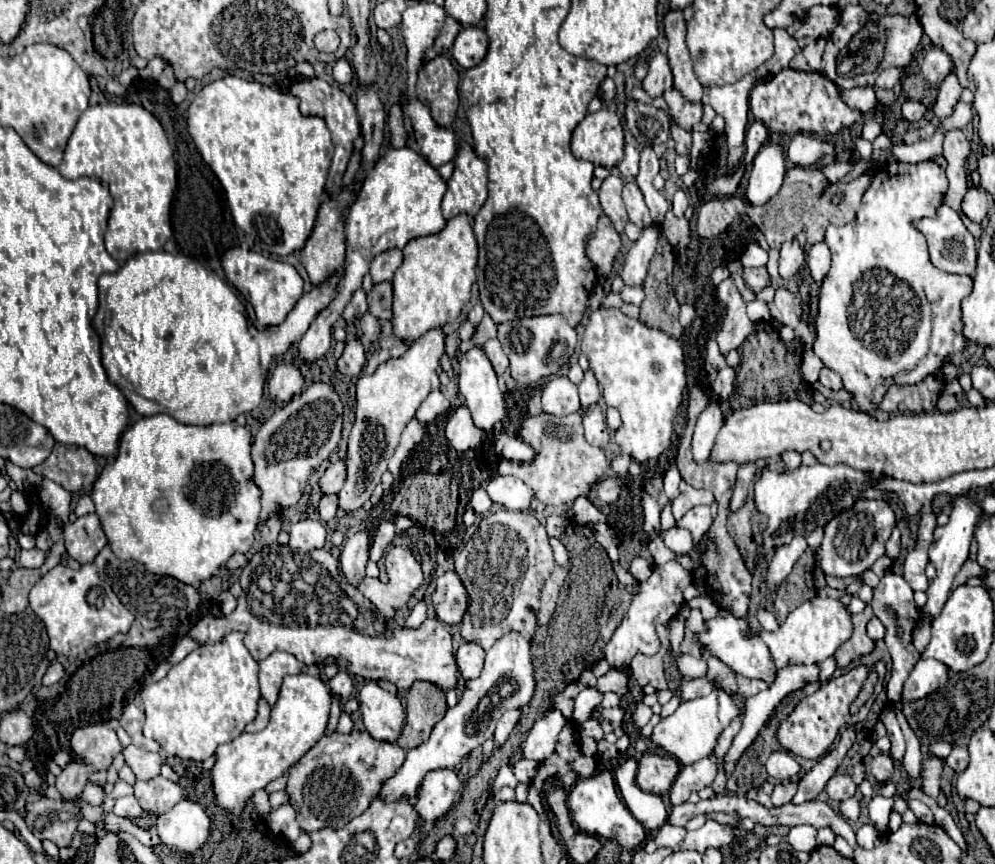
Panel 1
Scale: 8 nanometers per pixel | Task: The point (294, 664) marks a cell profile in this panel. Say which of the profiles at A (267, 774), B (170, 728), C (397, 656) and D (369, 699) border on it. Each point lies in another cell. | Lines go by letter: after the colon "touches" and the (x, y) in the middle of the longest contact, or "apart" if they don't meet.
A: touches (282, 683)
B: touches (257, 679)
C: touches (286, 652)
D: apart

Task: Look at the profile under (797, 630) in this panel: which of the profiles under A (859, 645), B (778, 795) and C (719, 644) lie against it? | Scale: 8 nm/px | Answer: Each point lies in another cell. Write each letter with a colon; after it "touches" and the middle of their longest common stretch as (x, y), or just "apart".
A: touches (848, 637)
B: apart
C: touches (767, 648)

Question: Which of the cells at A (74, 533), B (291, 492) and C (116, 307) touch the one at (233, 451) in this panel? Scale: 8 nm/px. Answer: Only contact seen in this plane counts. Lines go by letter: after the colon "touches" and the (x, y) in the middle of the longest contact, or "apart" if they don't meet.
A: touches (101, 528)
B: touches (255, 482)
C: touches (187, 424)

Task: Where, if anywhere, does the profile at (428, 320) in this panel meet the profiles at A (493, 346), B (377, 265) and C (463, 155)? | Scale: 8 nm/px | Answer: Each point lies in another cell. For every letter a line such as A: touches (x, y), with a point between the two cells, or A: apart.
A: apart
B: touches (399, 266)
C: touches (459, 214)

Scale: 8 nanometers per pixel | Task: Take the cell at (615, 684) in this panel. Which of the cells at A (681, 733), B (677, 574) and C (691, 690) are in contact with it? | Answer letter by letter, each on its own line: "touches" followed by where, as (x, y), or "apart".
A: apart
B: touches (619, 669)
C: apart

